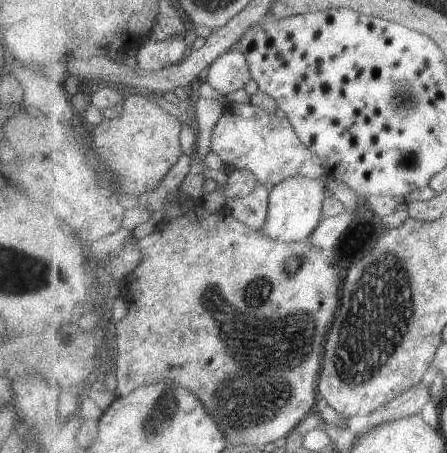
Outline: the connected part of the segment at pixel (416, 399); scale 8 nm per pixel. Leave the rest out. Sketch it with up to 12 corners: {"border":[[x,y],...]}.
{"border":[[423,382],[368,416],[365,435],[379,425],[419,415],[431,400]]}

